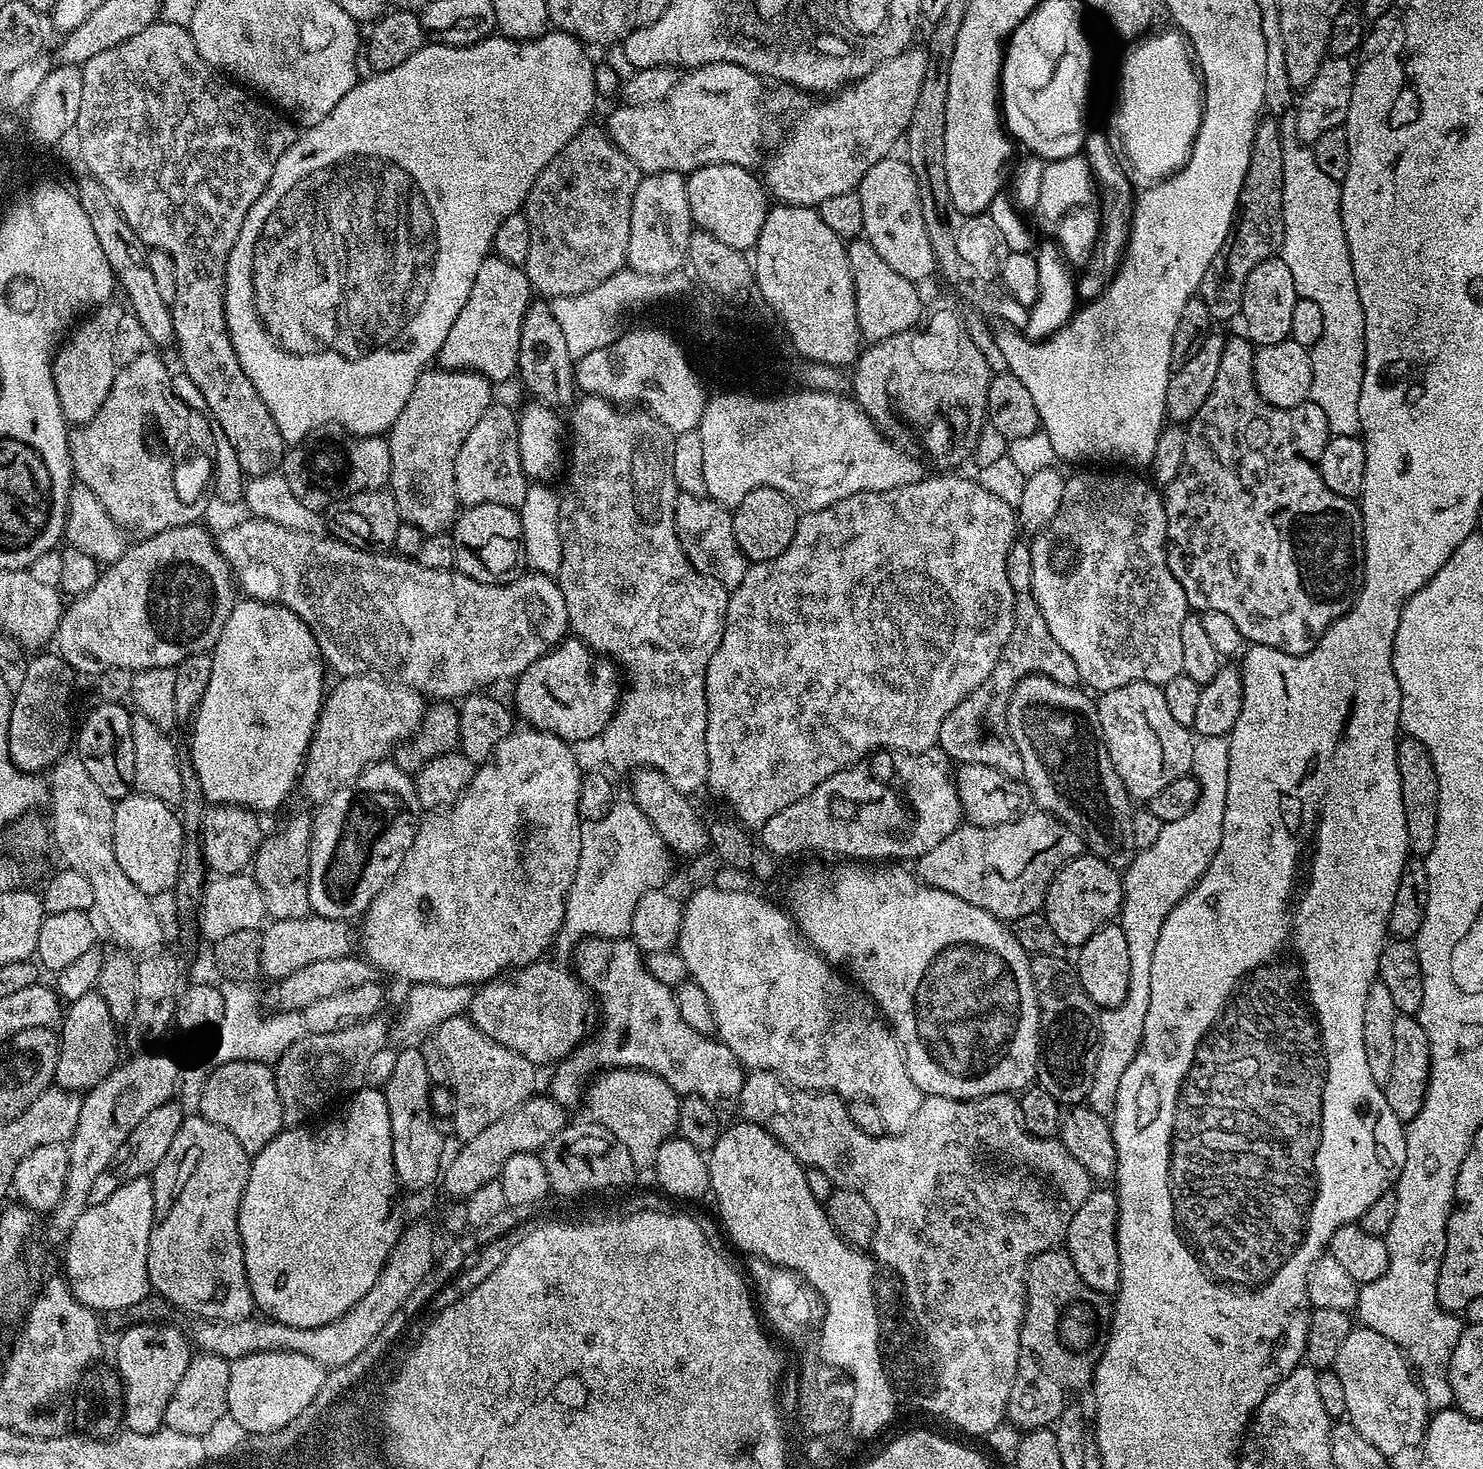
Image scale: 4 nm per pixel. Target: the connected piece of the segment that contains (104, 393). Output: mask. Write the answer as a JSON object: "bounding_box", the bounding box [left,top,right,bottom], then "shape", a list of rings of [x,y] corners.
{"bounding_box":[52,302,125,425],"shape":[[[116,302],[99,305],[71,329],[70,335],[56,349],[56,355],[52,357],[52,377],[64,418],[69,425],[88,424],[98,414],[98,410],[102,410],[118,371],[112,357],[114,333],[118,331],[118,318],[125,314],[125,309],[119,308]]]}

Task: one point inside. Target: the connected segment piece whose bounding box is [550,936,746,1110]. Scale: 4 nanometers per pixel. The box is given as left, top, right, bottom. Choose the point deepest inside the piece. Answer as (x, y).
(642, 1028)

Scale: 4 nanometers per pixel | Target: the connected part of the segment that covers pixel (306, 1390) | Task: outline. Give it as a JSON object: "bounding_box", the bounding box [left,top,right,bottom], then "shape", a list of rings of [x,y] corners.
{"bounding_box":[226,1352,326,1433],"shape":[[[255,1352],[231,1361],[230,1382],[226,1386],[228,1399],[227,1415],[245,1433],[278,1432],[283,1433],[287,1424],[292,1424],[300,1415],[303,1417],[317,1403],[316,1395],[326,1388],[326,1370],[314,1358],[306,1358],[306,1354],[293,1352]]]}

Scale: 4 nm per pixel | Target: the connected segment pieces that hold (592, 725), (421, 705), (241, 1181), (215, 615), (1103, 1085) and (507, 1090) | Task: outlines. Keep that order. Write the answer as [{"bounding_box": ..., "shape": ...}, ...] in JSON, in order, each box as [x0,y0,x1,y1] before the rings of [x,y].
[{"bounding_box":[514,638,622,742],"shape":[[[565,638],[556,645],[552,651],[542,658],[530,662],[522,674],[515,677],[516,704],[514,712],[517,717],[525,720],[525,725],[531,726],[537,732],[552,732],[558,738],[569,742],[576,740],[592,740],[603,733],[604,728],[610,722],[610,718],[616,712],[616,705],[622,695],[622,676],[617,665],[611,660],[595,653],[583,640]]]},{"bounding_box":[298,676,426,802],"shape":[[[346,676],[337,679],[337,684],[331,685],[330,691],[325,695],[324,704],[320,707],[320,717],[316,719],[316,732],[312,736],[312,740],[308,744],[308,755],[304,758],[304,766],[298,777],[299,787],[304,787],[304,792],[310,799],[315,802],[323,802],[330,799],[332,795],[344,785],[349,784],[351,780],[359,776],[362,770],[366,770],[371,764],[377,764],[379,760],[385,759],[395,749],[396,745],[407,740],[417,728],[420,727],[420,722],[424,718],[424,709],[426,707],[426,700],[419,692],[408,688],[404,684],[393,684],[387,680],[379,679],[375,676]]]},{"bounding_box":[148,1114,254,1322],"shape":[[[199,1114],[185,1115],[182,1126],[170,1142],[170,1150],[166,1150],[166,1158],[158,1162],[158,1166],[151,1174],[152,1189],[154,1190],[154,1218],[152,1219],[152,1229],[150,1230],[150,1246],[148,1247],[148,1282],[153,1289],[156,1288],[161,1292],[159,1295],[165,1301],[169,1300],[176,1308],[181,1308],[184,1312],[193,1312],[194,1315],[200,1316],[201,1321],[215,1320],[217,1322],[227,1322],[229,1320],[246,1320],[253,1315],[254,1305],[252,1302],[252,1291],[246,1278],[246,1266],[244,1265],[244,1251],[242,1250],[242,1238],[238,1230],[238,1210],[240,1209],[240,1199],[246,1190],[248,1181],[248,1165],[250,1157],[246,1150],[242,1150],[242,1142],[230,1134],[222,1126],[210,1122],[206,1117]]]},{"bounding_box":[54,523,238,674],"shape":[[[203,523],[183,524],[177,528],[168,528],[164,532],[160,532],[157,536],[149,536],[141,539],[141,544],[125,547],[122,558],[118,558],[112,564],[107,565],[101,571],[98,582],[94,582],[94,586],[90,586],[90,590],[86,590],[86,594],[75,597],[65,607],[63,614],[60,616],[60,625],[54,637],[55,651],[59,653],[62,659],[72,667],[76,674],[82,672],[92,672],[91,674],[99,674],[105,672],[108,668],[131,668],[139,670],[142,668],[175,668],[178,662],[182,662],[182,658],[190,658],[199,652],[211,653],[216,647],[218,638],[222,634],[222,630],[226,626],[226,622],[232,613],[232,607],[238,599],[238,585],[233,577],[232,568],[228,565],[224,555],[216,547],[216,541],[213,533],[208,533],[203,528]]]},{"bounding_box":[1087,736,1230,1117],"shape":[[[1201,736],[1192,746],[1191,776],[1200,784],[1198,802],[1190,814],[1162,826],[1154,846],[1139,849],[1123,873],[1124,907],[1118,923],[1130,946],[1130,987],[1118,1006],[1106,1008],[1100,1014],[1100,1053],[1094,1082],[1090,1086],[1087,1107],[1099,1116],[1111,1117],[1118,1098],[1118,1086],[1126,1074],[1126,1066],[1138,1054],[1146,1026],[1146,1010],[1150,1010],[1150,968],[1154,963],[1154,948],[1166,918],[1174,906],[1202,878],[1222,842],[1222,822],[1226,818],[1226,786],[1230,782],[1230,746],[1228,736]]]},{"bounding_box":[434,1015,537,1142],"shape":[[[467,1015],[446,1018],[434,1029],[434,1039],[450,1066],[450,1089],[456,1095],[456,1109],[452,1112],[452,1128],[457,1141],[463,1142],[482,1134],[486,1126],[498,1122],[502,1114],[510,1114],[537,1091],[537,1065],[522,1054],[486,1038]]]}]

